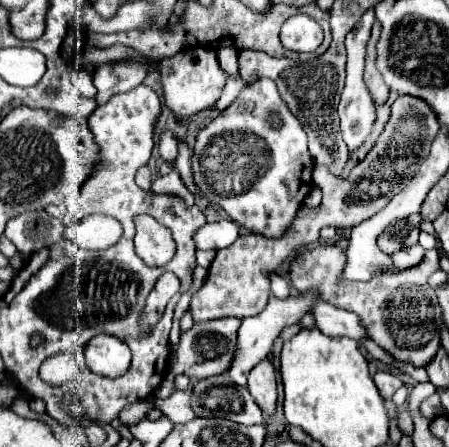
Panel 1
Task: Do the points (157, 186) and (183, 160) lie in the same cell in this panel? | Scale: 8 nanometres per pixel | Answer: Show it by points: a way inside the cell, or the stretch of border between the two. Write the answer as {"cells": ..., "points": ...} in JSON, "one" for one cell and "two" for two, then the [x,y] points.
{"cells":"two","points":[[173,168],[176,168],[178,170],[178,173],[180,173],[180,177],[182,177],[182,181],[190,190],[190,193],[193,193],[195,196]]}

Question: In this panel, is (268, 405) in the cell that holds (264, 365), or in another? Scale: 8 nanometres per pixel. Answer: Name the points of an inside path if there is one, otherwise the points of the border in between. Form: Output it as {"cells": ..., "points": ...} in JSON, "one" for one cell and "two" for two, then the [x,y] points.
{"cells":"one","points":[[266,385]]}

